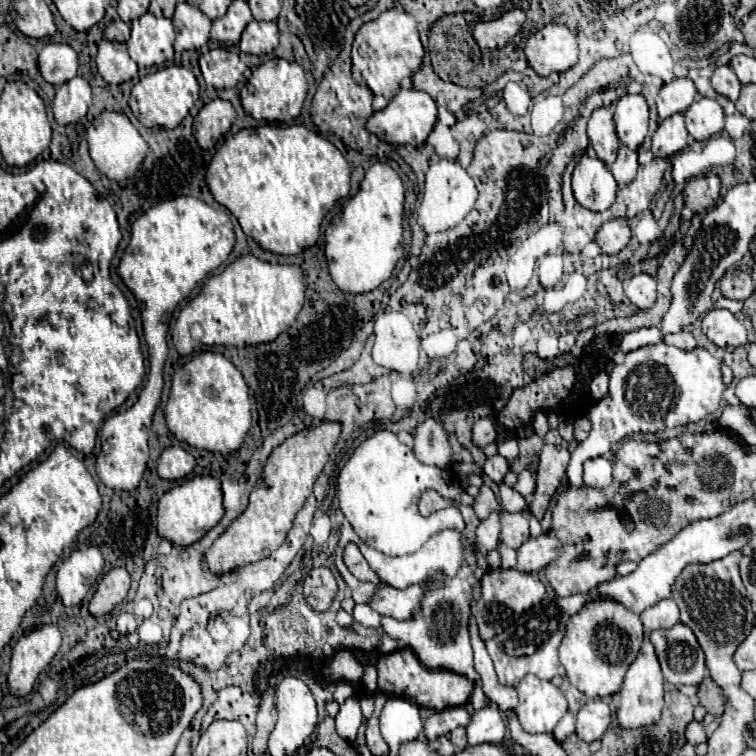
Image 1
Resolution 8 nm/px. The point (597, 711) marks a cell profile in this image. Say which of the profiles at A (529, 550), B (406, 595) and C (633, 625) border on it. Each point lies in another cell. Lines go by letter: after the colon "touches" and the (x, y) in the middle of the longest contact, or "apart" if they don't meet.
A: apart
B: apart
C: touches (596, 698)

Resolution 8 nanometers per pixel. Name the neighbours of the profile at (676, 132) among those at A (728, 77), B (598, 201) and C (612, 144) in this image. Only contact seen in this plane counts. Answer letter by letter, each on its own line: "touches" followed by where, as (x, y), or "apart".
A: apart
B: apart
C: apart

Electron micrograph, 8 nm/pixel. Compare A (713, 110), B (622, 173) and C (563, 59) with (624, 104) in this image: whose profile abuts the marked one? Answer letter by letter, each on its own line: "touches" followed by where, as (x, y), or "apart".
A: apart
B: touches (628, 147)
C: apart

